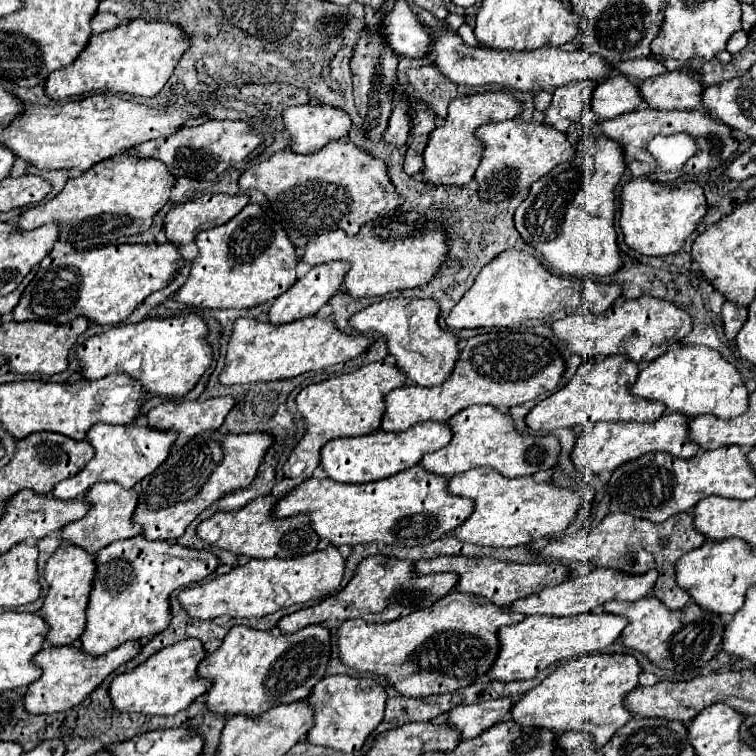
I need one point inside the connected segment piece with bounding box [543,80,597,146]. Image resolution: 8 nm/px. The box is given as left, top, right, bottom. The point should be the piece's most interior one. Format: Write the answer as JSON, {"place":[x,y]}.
{"place":[569,101]}

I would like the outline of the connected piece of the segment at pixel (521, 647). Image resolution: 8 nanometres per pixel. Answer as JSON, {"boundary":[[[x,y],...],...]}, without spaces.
{"boundary":[[[607,612],[577,614],[573,618],[527,616],[523,622],[505,626],[499,630],[501,652],[499,652],[493,668],[489,670],[489,678],[501,680],[501,682],[527,680],[555,662],[563,662],[563,660],[571,660],[577,656],[599,652],[621,636],[627,622],[629,620],[625,616],[607,614]]]}

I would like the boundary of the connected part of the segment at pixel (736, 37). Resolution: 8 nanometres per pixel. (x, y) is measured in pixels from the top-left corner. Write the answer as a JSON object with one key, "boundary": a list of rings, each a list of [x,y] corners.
{"boundary":[[[739,30],[739,32],[735,32],[735,34],[729,38],[729,42],[727,42],[725,50],[727,50],[729,54],[737,54],[737,52],[741,52],[741,50],[743,50],[743,46],[747,44],[747,40],[749,40],[747,32]]]}

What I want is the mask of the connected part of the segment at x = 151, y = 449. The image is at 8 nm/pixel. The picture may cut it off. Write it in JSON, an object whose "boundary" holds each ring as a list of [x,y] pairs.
{"boundary":[[[95,424],[87,440],[95,448],[95,458],[75,476],[63,480],[53,488],[53,496],[61,500],[73,500],[73,498],[85,498],[87,490],[97,484],[97,482],[117,482],[123,488],[133,488],[137,482],[141,482],[145,476],[149,476],[157,466],[161,466],[169,452],[171,446],[177,440],[175,430],[155,430],[147,426],[113,426],[113,424]]]}

